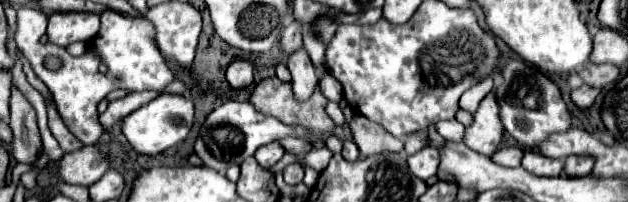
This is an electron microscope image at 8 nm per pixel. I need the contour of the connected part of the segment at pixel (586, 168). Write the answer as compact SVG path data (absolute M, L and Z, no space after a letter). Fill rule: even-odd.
M569 156L565 158L565 172L569 176L587 176L593 170L593 156Z

